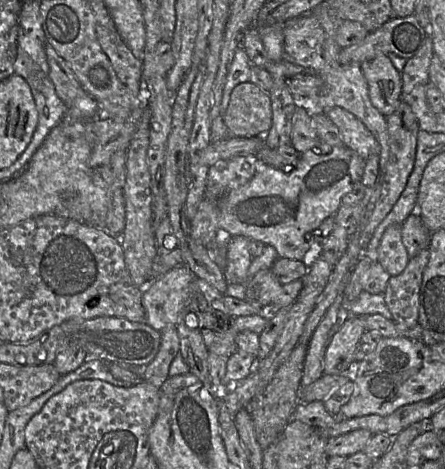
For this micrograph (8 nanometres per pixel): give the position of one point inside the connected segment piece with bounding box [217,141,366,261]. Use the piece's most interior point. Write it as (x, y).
(282, 209)

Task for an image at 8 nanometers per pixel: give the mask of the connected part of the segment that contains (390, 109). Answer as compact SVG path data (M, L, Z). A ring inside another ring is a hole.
M386 54L364 61L361 68L371 103L384 116L392 114L401 100L401 73Z

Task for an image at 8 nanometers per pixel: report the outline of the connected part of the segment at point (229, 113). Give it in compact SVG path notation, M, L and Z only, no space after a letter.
M251 81L236 85L223 118L232 136L264 136L272 125L269 93Z

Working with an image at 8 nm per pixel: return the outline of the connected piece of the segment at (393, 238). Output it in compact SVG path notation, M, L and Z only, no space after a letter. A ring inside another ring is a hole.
M393 224L385 230L375 253L375 260L390 276L397 276L404 271L409 257L402 242L401 224Z

